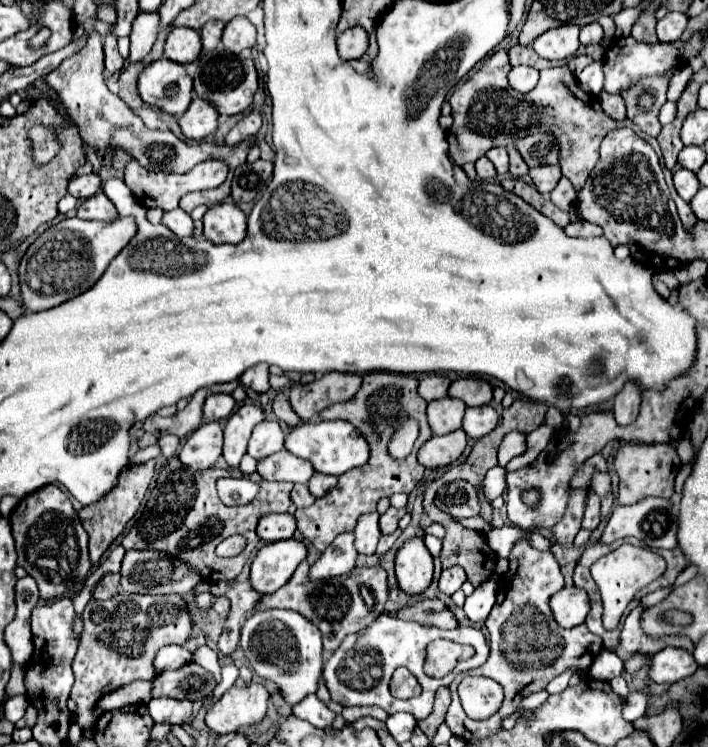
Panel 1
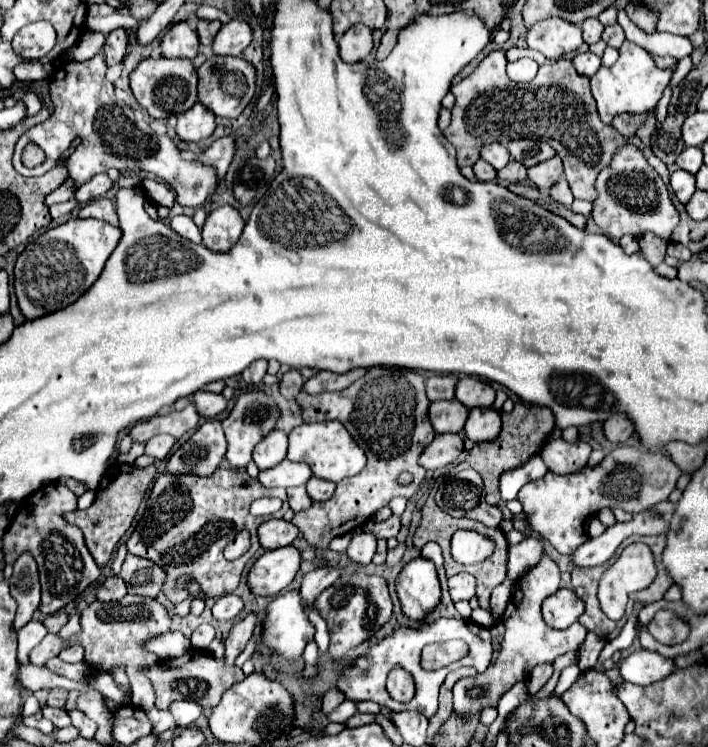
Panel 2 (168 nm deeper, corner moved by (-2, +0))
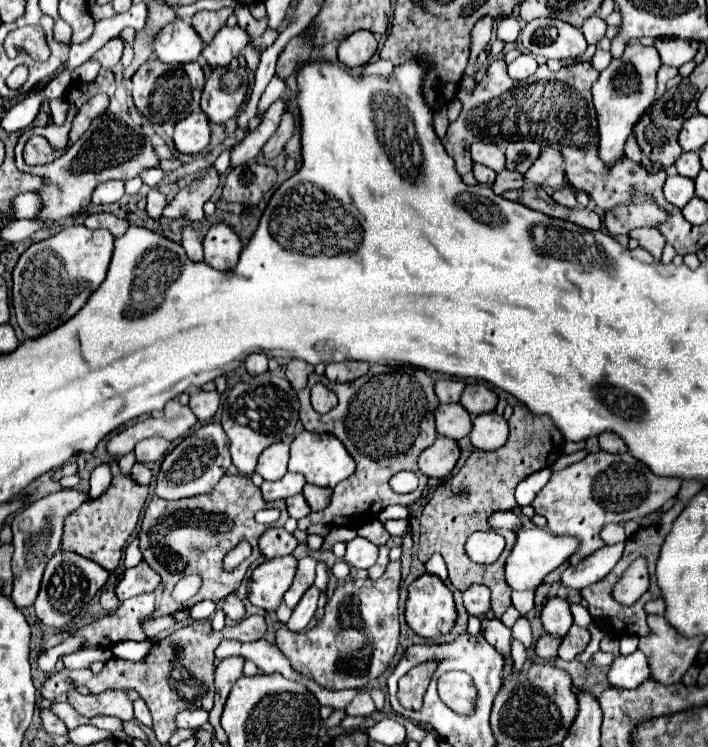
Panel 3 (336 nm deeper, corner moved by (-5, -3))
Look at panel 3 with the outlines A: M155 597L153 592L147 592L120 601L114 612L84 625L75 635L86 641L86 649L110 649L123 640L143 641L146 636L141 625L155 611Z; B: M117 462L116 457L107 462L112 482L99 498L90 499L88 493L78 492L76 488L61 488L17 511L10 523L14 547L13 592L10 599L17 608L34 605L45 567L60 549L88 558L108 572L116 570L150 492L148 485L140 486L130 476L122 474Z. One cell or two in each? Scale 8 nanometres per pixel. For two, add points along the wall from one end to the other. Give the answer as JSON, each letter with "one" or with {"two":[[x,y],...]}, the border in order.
{"A":"one","B":{"two":[[89,499],[83,501],[65,519],[60,548]]}}

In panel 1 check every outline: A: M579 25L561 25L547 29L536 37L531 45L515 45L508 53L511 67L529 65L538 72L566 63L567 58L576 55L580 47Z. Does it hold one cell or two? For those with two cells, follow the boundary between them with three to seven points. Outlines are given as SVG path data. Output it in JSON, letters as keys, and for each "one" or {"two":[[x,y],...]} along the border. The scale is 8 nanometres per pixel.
{"A":{"two":[[531,45],[543,58],[563,59],[565,61]]}}

